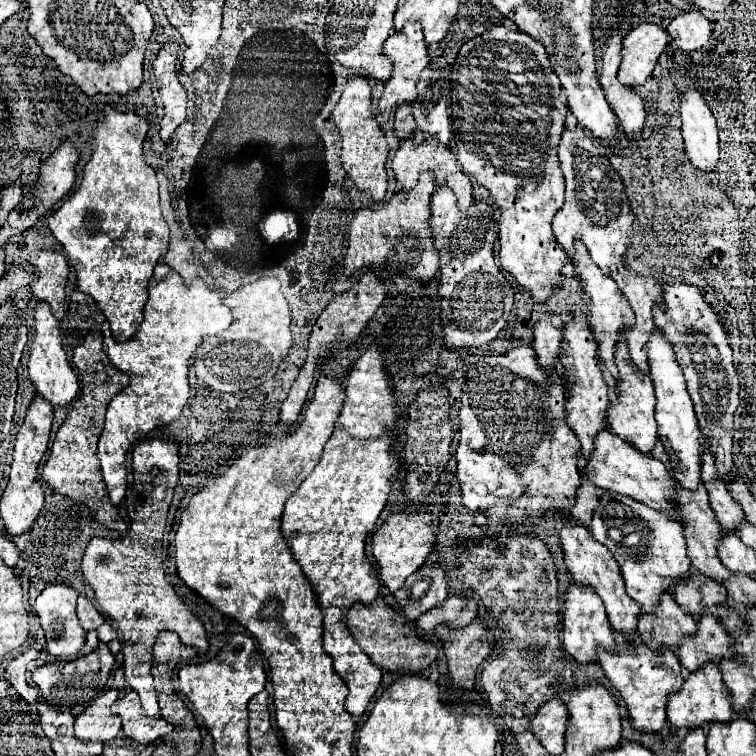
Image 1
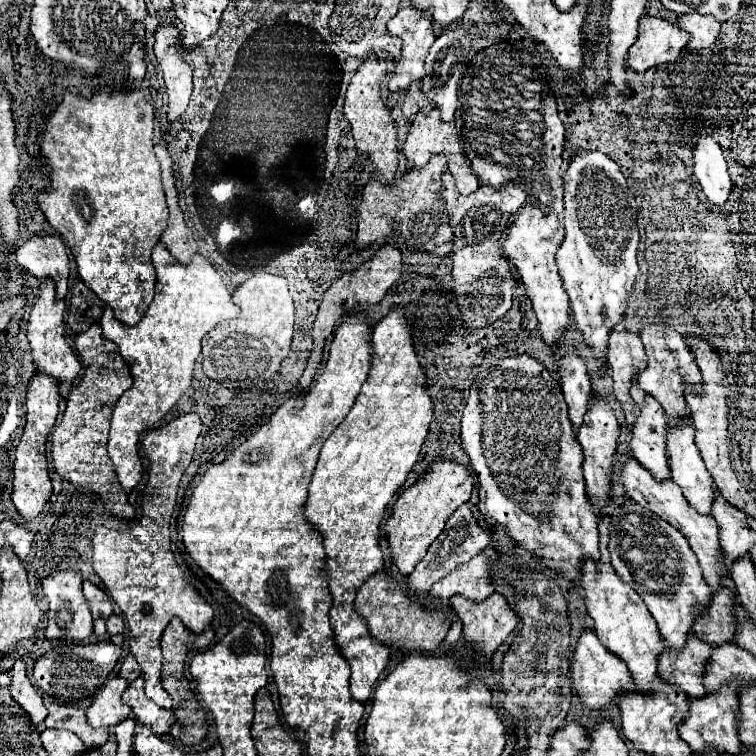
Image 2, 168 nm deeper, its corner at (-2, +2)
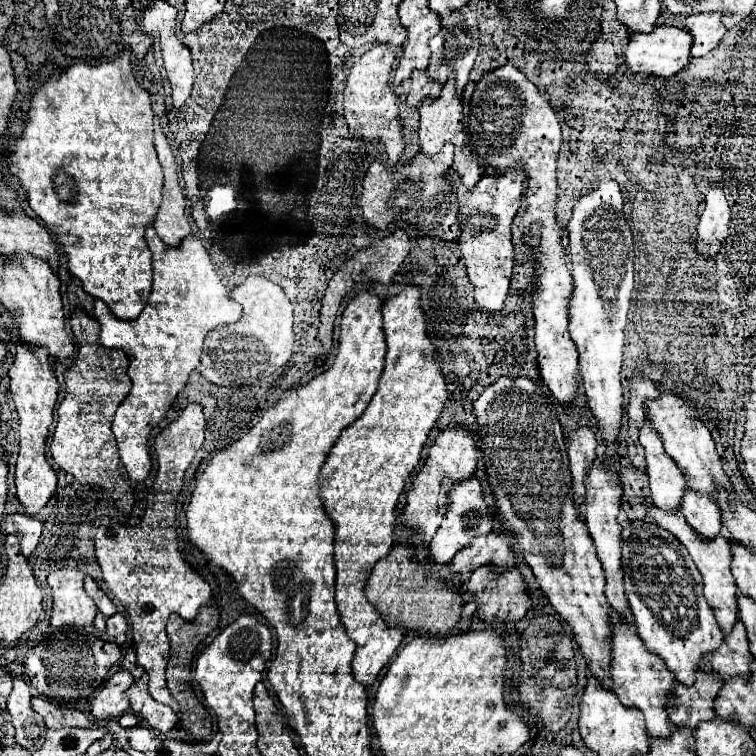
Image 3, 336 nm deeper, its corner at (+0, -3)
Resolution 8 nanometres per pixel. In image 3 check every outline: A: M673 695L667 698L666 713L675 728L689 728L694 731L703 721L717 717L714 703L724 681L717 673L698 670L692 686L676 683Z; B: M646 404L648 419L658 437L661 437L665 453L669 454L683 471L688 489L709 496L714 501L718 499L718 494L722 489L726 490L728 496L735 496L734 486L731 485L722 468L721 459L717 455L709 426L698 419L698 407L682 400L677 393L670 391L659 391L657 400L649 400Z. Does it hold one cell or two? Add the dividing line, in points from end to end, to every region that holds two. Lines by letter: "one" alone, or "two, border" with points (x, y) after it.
A: one
B: one

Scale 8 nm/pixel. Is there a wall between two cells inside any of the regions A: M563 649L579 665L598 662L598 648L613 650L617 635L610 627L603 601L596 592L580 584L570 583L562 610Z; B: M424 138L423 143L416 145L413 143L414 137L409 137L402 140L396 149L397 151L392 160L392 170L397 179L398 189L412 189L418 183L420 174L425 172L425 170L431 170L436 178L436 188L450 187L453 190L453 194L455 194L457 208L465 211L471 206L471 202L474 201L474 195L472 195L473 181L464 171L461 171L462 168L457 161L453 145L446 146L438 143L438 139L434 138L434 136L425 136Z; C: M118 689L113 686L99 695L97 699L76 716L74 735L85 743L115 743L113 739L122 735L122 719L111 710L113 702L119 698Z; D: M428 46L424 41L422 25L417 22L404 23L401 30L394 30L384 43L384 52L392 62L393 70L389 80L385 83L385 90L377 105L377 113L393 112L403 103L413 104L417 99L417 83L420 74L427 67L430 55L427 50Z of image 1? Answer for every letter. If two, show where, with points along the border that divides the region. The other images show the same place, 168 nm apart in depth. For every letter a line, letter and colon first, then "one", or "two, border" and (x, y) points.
A: one
B: one
C: one
D: one

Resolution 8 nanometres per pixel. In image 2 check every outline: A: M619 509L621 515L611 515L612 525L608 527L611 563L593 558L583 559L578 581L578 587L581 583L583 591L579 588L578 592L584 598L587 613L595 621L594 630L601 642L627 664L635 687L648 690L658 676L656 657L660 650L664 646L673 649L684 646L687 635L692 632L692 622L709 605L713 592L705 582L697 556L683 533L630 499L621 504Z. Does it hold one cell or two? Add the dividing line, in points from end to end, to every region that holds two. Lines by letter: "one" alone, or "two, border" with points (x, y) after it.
A: two, border (611, 563), (611, 567), (642, 599), (666, 645)

